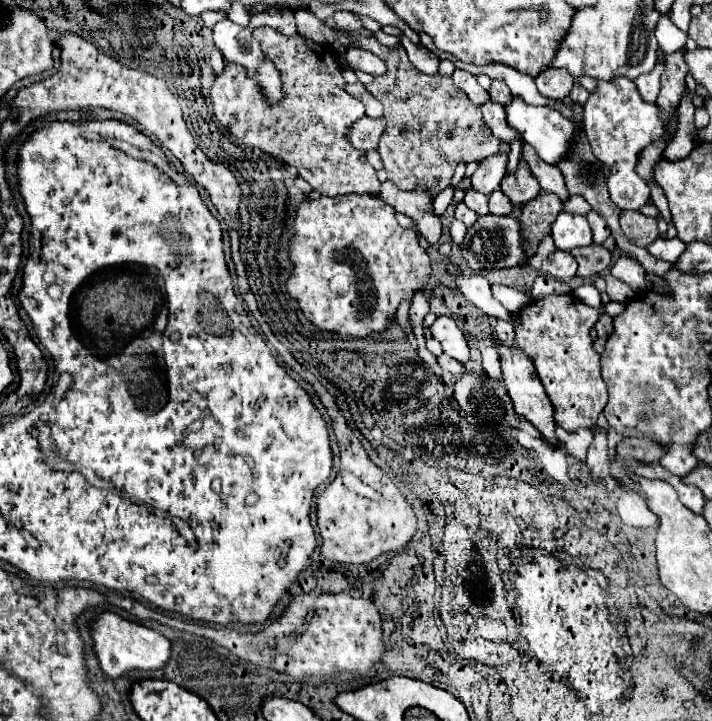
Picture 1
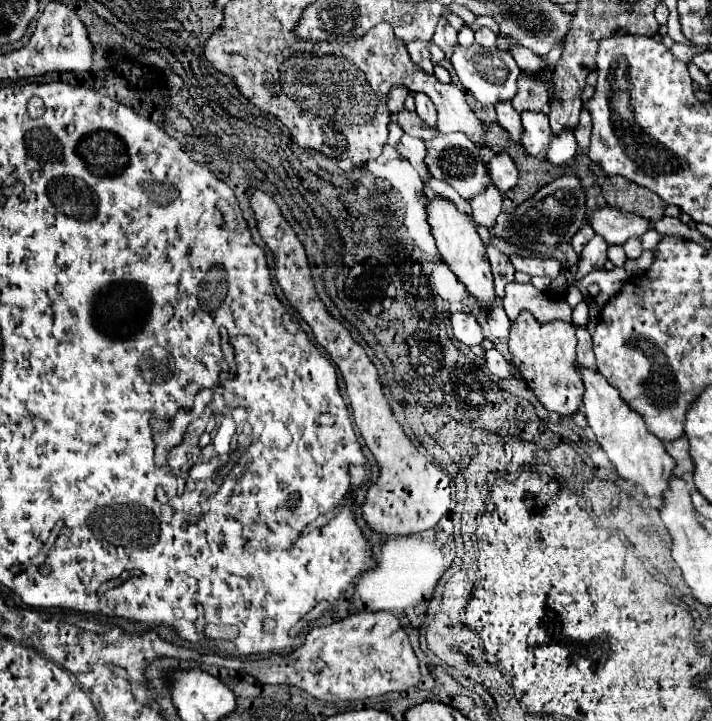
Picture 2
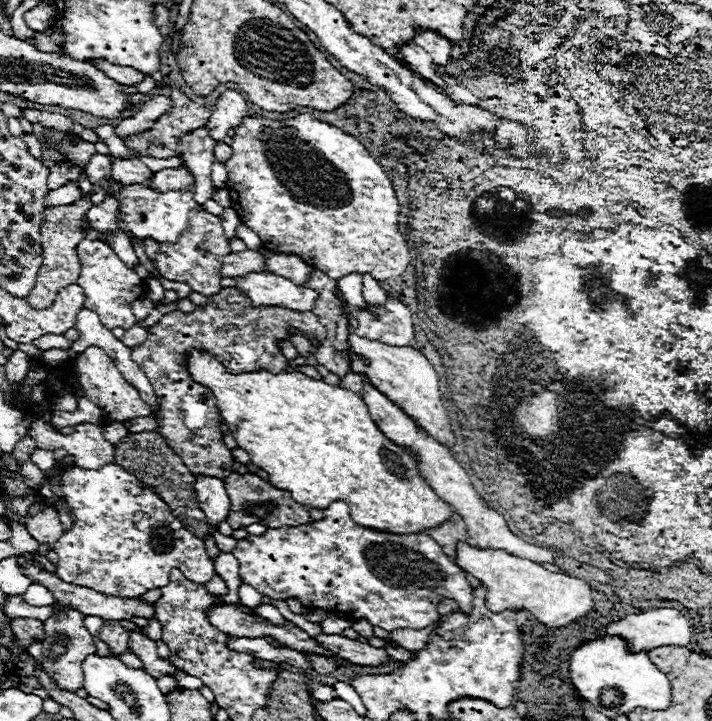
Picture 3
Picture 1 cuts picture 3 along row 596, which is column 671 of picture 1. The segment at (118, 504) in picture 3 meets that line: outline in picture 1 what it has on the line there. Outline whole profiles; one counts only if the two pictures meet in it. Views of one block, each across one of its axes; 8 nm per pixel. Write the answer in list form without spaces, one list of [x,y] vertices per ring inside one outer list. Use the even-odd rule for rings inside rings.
[[[616,78],[616,82],[598,82],[598,90],[588,98],[584,106],[584,134],[592,146],[594,156],[610,168],[608,176],[608,192],[612,202],[620,210],[638,210],[650,198],[650,188],[646,182],[634,172],[638,154],[648,146],[654,138],[662,138],[666,132],[674,136],[676,132],[676,118],[670,122],[666,130],[658,118],[658,106],[646,104],[634,82],[628,78]]]

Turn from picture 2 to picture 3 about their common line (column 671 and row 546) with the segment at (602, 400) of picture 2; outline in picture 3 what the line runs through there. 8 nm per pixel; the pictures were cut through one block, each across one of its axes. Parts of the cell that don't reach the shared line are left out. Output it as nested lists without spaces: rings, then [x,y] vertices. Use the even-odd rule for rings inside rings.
[[[458,542],[456,564],[466,574],[480,580],[482,586],[486,586],[486,606],[492,612],[526,608],[542,624],[558,628],[586,616],[592,608],[592,590],[584,580],[560,572],[550,572],[540,564],[508,554],[506,550],[492,550],[492,548],[484,550],[478,546],[470,546],[468,542]]]

